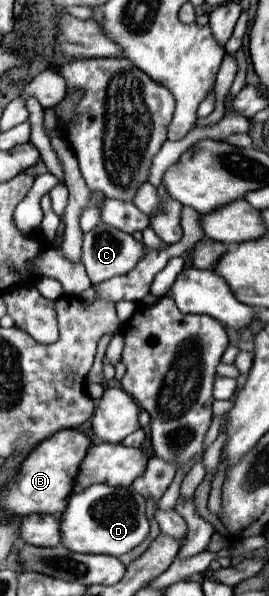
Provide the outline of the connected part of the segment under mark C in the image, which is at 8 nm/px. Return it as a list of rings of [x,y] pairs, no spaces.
[[[100,222],[94,230],[90,230],[84,236],[84,246],[82,246],[82,262],[86,266],[86,272],[92,280],[92,284],[100,284],[104,280],[110,280],[114,276],[124,276],[126,272],[130,272],[142,256],[146,256],[146,246],[138,240],[134,240],[134,236],[118,230],[118,228],[110,228],[108,224]]]

